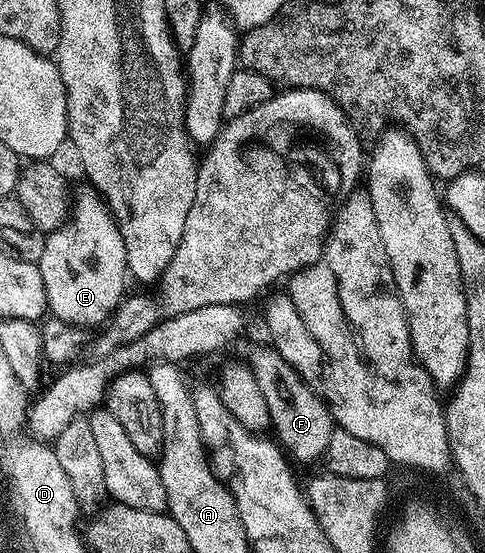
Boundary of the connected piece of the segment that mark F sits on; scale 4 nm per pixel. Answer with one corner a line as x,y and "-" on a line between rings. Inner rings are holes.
265,345
262,351
257,351
251,358
251,366
255,373
255,381
259,381
259,389
263,389
263,397
269,406
269,421
272,430
277,430
275,439
278,444
294,460
298,459
301,463
309,463
312,459
320,460
327,449
327,441
331,441
331,433
335,429
333,416
327,406
326,400
320,399
313,392
314,388
295,373
295,369
291,369
291,365
287,365
287,361
283,361
283,357
279,357
279,353
273,350
272,346

